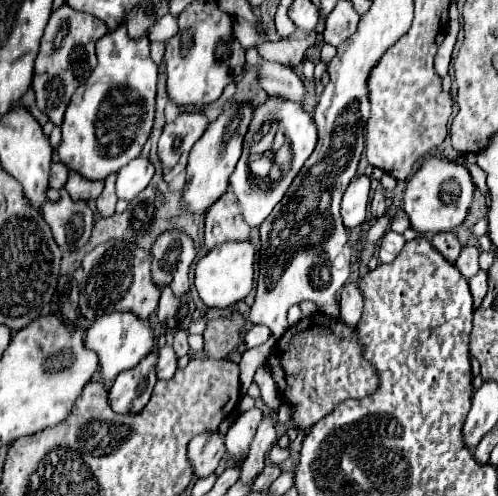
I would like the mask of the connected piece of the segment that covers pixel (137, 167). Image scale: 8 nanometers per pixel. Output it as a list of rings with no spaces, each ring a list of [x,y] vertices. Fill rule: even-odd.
[[[135,157],[117,175],[117,197],[131,201],[149,185],[153,173],[155,167],[147,157]]]

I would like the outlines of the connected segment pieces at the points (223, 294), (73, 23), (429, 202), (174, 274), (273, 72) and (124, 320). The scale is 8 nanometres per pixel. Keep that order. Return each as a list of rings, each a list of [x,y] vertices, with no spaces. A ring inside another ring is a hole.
[[[231,241],[211,249],[195,265],[195,287],[201,301],[207,307],[231,307],[237,301],[243,301],[253,287],[253,269],[255,269],[255,247],[251,241]]]
[[[67,3],[51,13],[51,19],[45,27],[45,35],[41,37],[41,51],[35,61],[33,89],[37,95],[37,107],[55,123],[61,125],[63,113],[71,101],[71,95],[89,79],[91,71],[97,65],[95,45],[107,35],[109,29],[97,17],[81,13]]]
[[[429,157],[421,163],[419,171],[407,181],[403,209],[409,215],[411,227],[417,233],[433,235],[441,231],[451,231],[463,223],[473,199],[473,191],[475,185],[471,181],[469,171],[463,165],[439,157]]]
[[[167,229],[153,243],[151,277],[155,285],[169,285],[173,293],[189,289],[189,267],[195,261],[193,239],[183,229]]]
[[[265,61],[259,69],[259,81],[269,97],[279,97],[279,99],[293,101],[299,105],[305,103],[307,89],[303,81],[293,73],[293,69],[281,63]]]
[[[113,311],[95,319],[95,323],[85,333],[85,345],[99,355],[101,375],[105,381],[109,381],[115,379],[121,371],[135,367],[145,355],[149,355],[155,345],[155,335],[149,319],[141,319],[131,311]]]

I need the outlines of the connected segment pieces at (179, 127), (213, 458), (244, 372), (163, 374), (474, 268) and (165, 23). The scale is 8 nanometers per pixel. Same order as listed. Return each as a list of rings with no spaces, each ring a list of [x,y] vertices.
[[[183,111],[175,121],[163,127],[159,137],[159,159],[163,163],[165,181],[171,181],[187,167],[187,157],[195,141],[203,135],[207,117],[199,111]]]
[[[219,431],[199,433],[189,443],[189,459],[193,461],[193,471],[197,477],[211,475],[217,469],[223,455],[225,455],[225,435]]]
[[[271,335],[269,341],[261,345],[261,347],[255,347],[255,349],[247,349],[239,361],[239,369],[241,369],[241,389],[247,391],[247,387],[251,385],[253,381],[253,375],[255,371],[263,365],[263,361],[269,357],[274,345],[278,338],[275,335]]]
[[[165,345],[159,349],[159,361],[157,361],[157,377],[159,379],[171,379],[177,371],[177,355],[171,345]]]
[[[471,243],[461,249],[461,255],[459,255],[455,267],[461,271],[463,277],[469,279],[469,277],[473,277],[479,271],[479,253],[481,253],[479,247],[471,245]]]
[[[163,15],[159,17],[151,29],[149,29],[149,41],[151,43],[167,43],[169,37],[173,37],[177,33],[177,17],[171,15]]]

